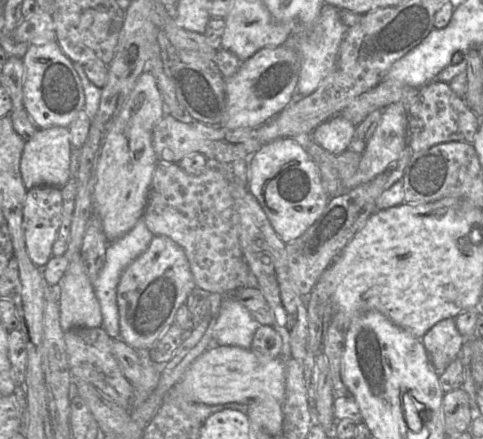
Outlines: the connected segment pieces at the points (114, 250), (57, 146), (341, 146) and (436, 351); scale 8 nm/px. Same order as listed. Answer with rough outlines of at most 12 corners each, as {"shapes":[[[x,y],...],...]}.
{"shapes":[[[141,217],[110,242],[92,285],[100,327],[119,338],[116,291],[127,266],[154,235]],[[66,127],[25,142],[20,172],[27,190],[70,179]],[[341,115],[321,123],[311,134],[325,150],[339,154],[356,126]],[[444,319],[421,338],[438,375],[464,343],[455,319]]]}

